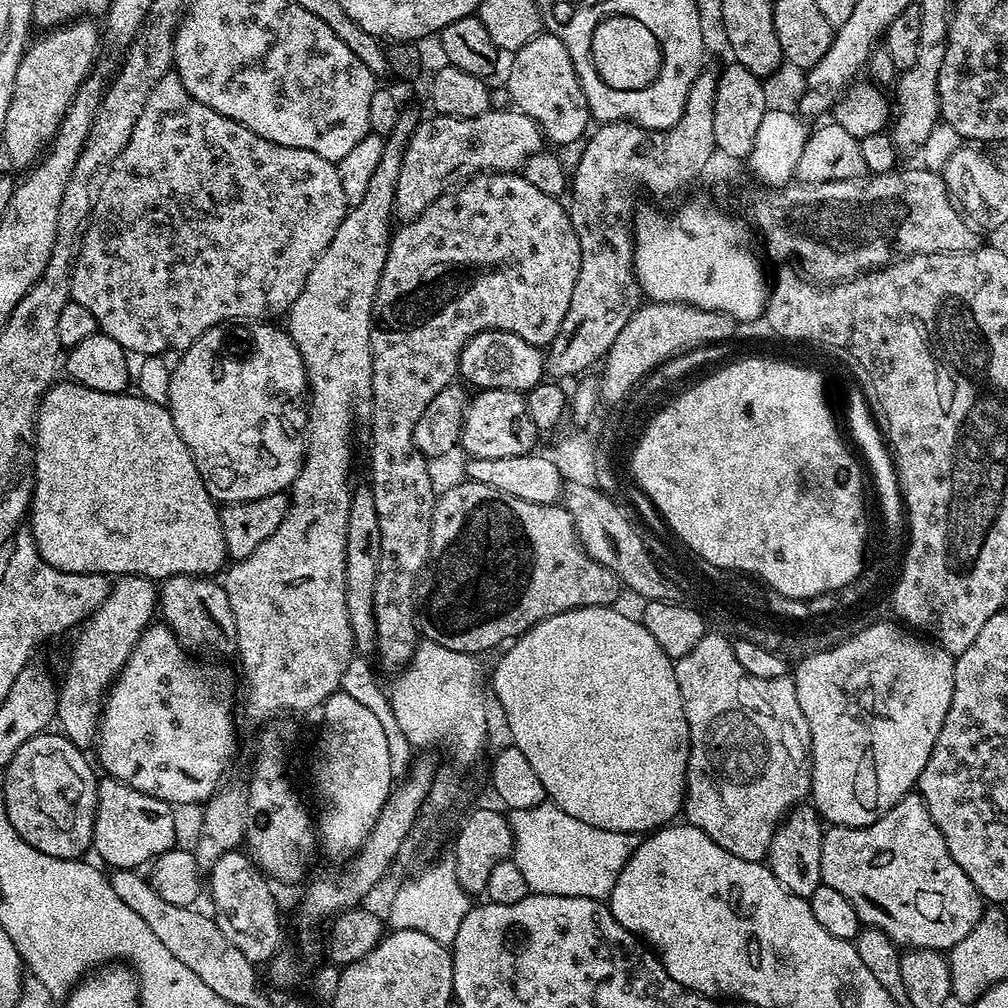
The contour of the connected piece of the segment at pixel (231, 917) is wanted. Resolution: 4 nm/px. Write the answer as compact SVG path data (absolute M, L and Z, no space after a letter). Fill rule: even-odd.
M240 850L222 854L218 862L214 862L210 876L212 876L212 908L216 911L212 912L222 934L248 960L253 962L271 960L281 944L280 918L276 910L276 900L272 897L273 885L269 877L254 866L251 856Z

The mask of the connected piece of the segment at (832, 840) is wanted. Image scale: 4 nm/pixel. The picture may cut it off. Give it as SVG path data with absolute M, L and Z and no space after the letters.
M919 794L903 796L890 811L878 818L878 822L870 826L829 827L822 842L820 878L823 884L834 886L834 890L850 898L854 910L858 910L861 925L882 930L896 945L909 949L951 950L955 944L962 942L962 938L966 938L966 934L970 934L970 930L974 930L986 907L986 901L974 882L970 882L962 866L954 862L942 830L934 826L934 818L930 818L930 810L926 810L924 799Z

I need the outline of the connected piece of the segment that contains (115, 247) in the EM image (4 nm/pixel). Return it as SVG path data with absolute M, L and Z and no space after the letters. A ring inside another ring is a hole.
M163 76L150 90L127 146L119 152L99 181L91 215L79 237L78 251L72 261L72 281L68 287L71 303L86 306L86 310L94 314L97 329L103 335L114 338L114 342L118 342L118 346L122 346L129 354L137 352L140 358L163 357L171 348L176 354L183 353L201 334L219 324L268 322L276 318L272 316L283 317L298 294L302 294L302 286L306 286L310 270L326 250L326 246L330 246L330 238L334 238L334 230L338 230L349 207L342 190L340 169L333 161L318 158L318 154L310 150L278 146L278 142L270 142L254 134L254 130L246 130L246 126L198 102L186 90L186 86L182 86L179 76Z

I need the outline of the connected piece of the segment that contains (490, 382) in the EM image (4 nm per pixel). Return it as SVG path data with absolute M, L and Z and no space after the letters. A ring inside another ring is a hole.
M478 332L463 341L458 376L461 381L469 380L476 390L497 388L526 394L545 379L546 356L537 345L518 338L513 332Z

